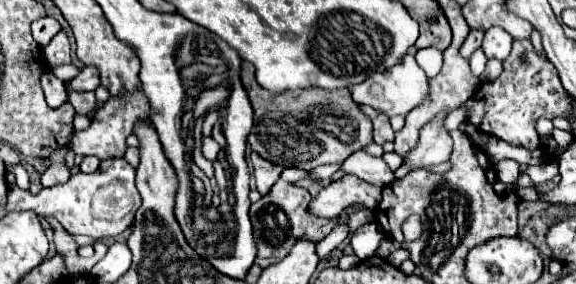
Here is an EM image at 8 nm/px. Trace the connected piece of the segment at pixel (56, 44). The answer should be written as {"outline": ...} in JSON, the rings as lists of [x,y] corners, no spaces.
{"outline":[[[60,31],[46,47],[42,47],[42,57],[50,67],[70,63],[70,41],[64,31]]]}

